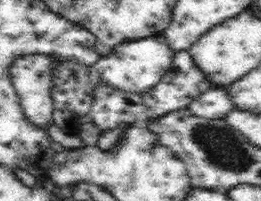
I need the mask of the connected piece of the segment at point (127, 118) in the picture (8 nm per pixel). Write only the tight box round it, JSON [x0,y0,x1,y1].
[90,50,214,130]

